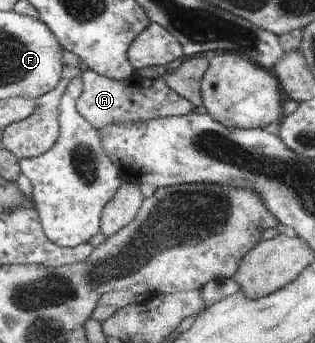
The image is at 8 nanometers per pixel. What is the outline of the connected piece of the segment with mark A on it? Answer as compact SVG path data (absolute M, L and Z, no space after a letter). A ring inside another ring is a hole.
M87 69L81 78L83 89L77 100L76 110L97 130L108 125L141 123L156 117L187 115L194 112L193 104L183 96L177 95L164 82L164 76L157 80L148 80L139 76L124 80L112 80Z

